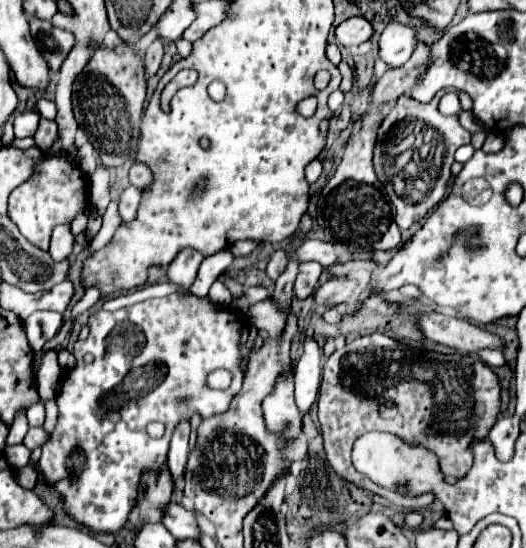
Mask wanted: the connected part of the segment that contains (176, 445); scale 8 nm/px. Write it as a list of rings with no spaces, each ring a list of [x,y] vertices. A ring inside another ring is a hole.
[[[181,423],[177,427],[177,431],[173,433],[173,439],[171,439],[171,447],[169,447],[169,457],[167,457],[167,467],[171,471],[171,479],[173,483],[179,481],[185,473],[185,465],[187,465],[187,459],[189,459],[189,447],[187,447],[187,441],[189,441],[189,423]]]

